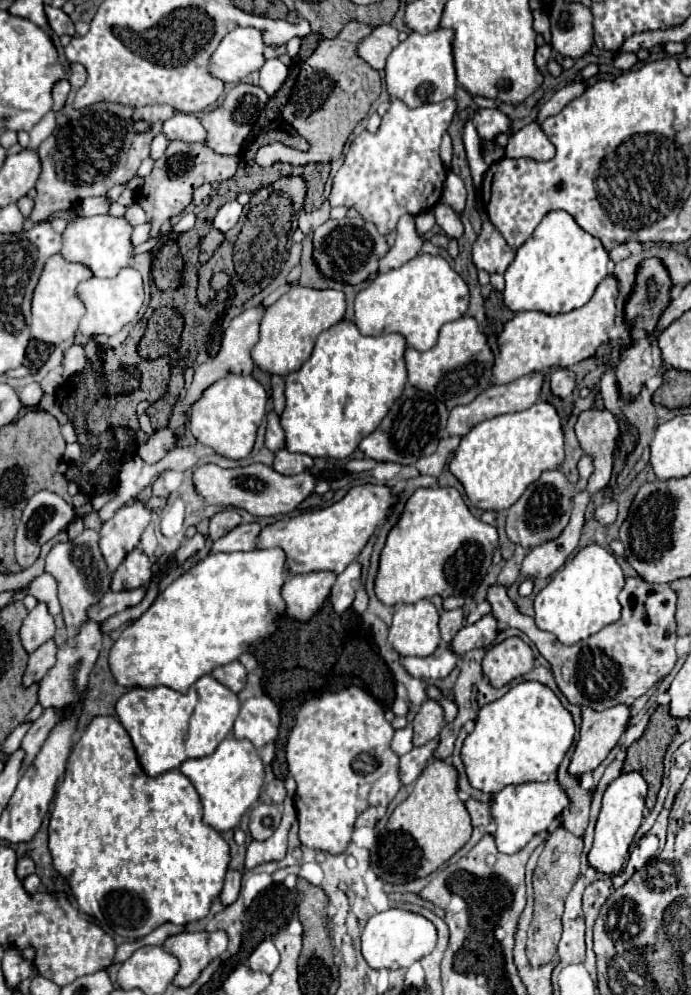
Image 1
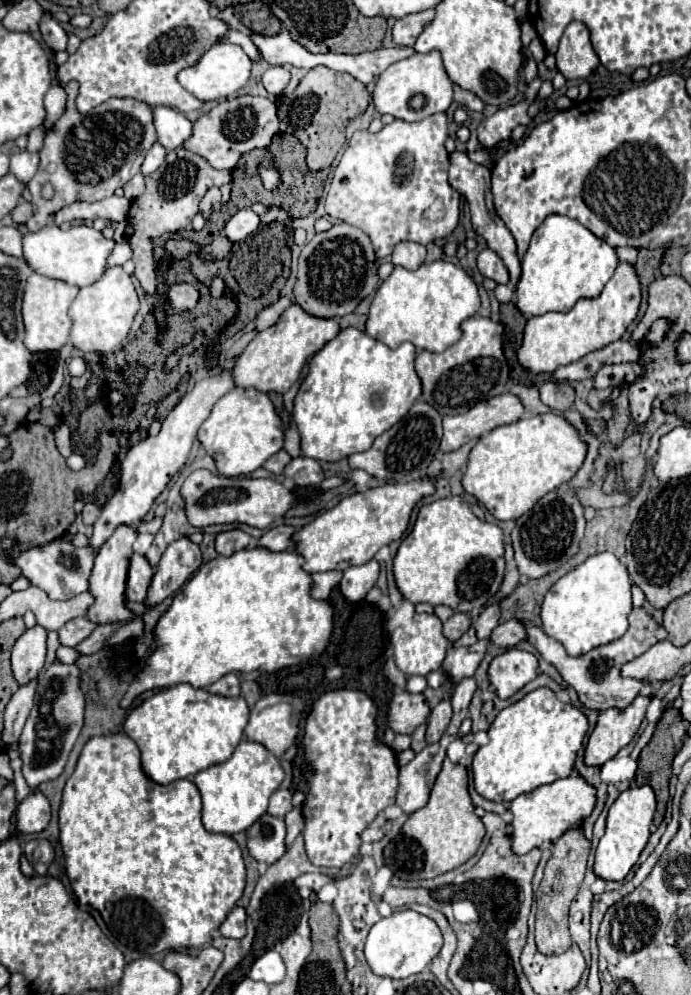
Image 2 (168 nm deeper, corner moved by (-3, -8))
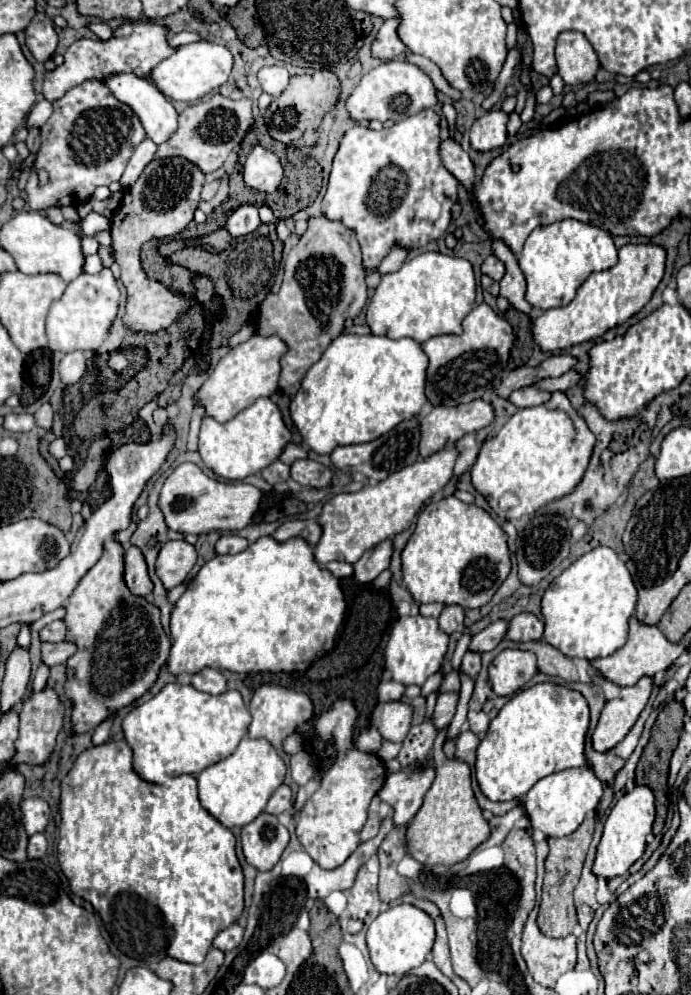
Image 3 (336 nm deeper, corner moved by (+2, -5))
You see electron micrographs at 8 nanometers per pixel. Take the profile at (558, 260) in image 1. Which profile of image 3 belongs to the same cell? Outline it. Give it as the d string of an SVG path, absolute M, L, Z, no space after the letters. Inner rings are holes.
M561 220L549 226L537 226L529 234L519 256L519 266L527 280L525 300L537 310L567 306L573 300L577 288L593 270L611 268L615 262L617 248L613 244L613 238L597 226L579 220Z

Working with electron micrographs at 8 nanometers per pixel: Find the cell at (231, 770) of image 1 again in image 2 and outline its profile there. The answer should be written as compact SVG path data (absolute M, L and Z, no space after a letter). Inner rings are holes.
M242 741L234 755L220 765L212 765L196 773L194 783L202 793L202 823L212 833L236 835L256 823L268 809L268 797L284 781L280 761L260 743Z

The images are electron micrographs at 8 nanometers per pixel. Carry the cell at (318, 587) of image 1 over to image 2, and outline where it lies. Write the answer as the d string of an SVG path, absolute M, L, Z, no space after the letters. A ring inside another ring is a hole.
M324 571L324 573L314 573L314 587L312 587L312 597L316 599L328 599L330 591L340 583L342 573L340 571Z

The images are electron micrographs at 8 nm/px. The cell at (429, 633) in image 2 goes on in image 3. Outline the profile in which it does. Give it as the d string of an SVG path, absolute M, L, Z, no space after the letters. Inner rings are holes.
M405 616L399 618L391 630L387 648L385 648L385 666L393 672L393 680L401 682L405 686L411 684L423 684L431 674L435 674L441 668L441 662L447 654L449 636L439 630L435 618L427 616Z

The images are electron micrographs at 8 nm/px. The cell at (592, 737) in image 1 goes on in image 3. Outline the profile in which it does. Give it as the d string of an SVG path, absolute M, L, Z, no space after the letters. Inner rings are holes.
M641 678L635 686L621 688L619 696L605 704L599 716L599 724L591 736L593 748L597 752L607 752L615 748L627 736L627 732L637 722L641 710L645 708L651 688L651 678Z

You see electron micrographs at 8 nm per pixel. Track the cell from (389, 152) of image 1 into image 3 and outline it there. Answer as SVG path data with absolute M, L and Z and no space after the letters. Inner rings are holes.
M423 110L409 116L391 128L371 130L367 126L353 126L345 132L339 150L333 160L327 194L323 198L323 216L329 220L343 222L347 228L355 230L363 252L365 268L373 270L381 264L393 242L409 246L413 250L425 246L431 240L443 236L453 220L451 208L457 202L459 182L447 172L439 156L439 114L433 110Z

